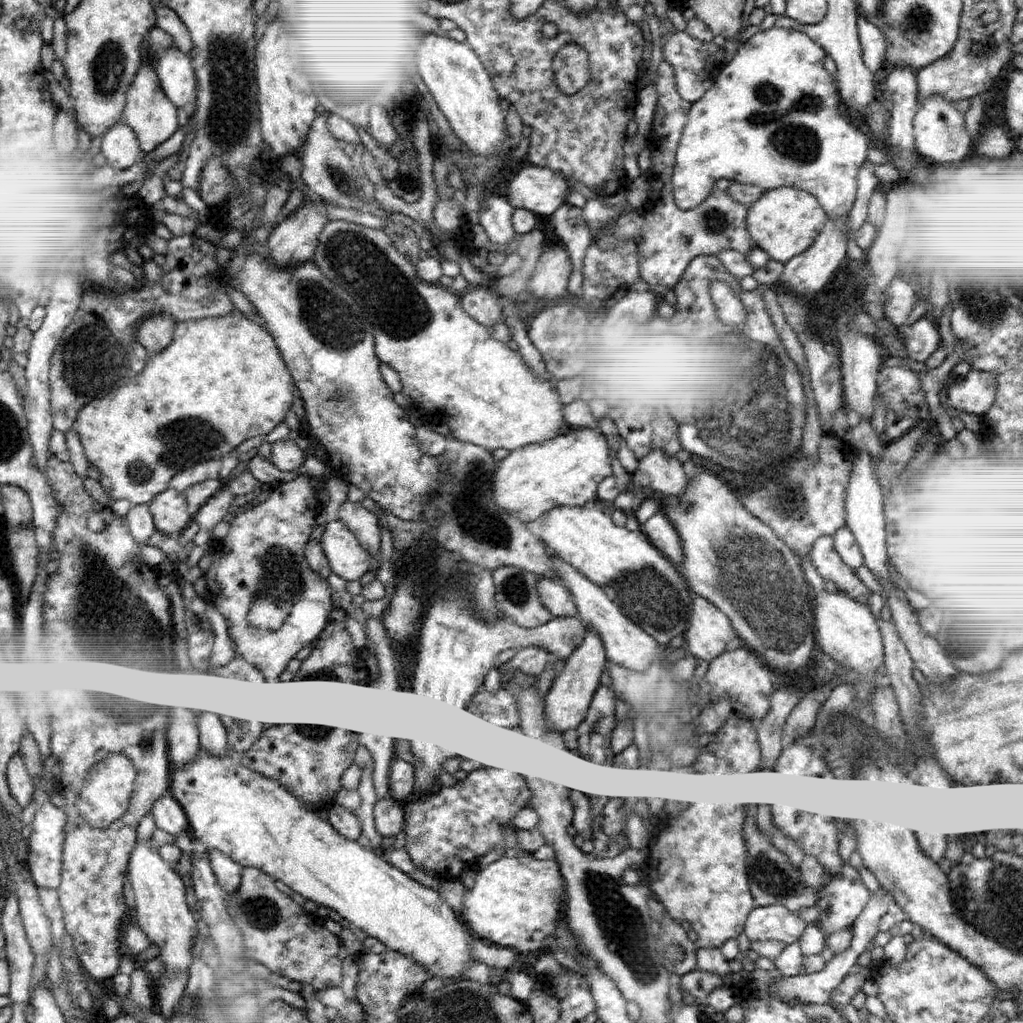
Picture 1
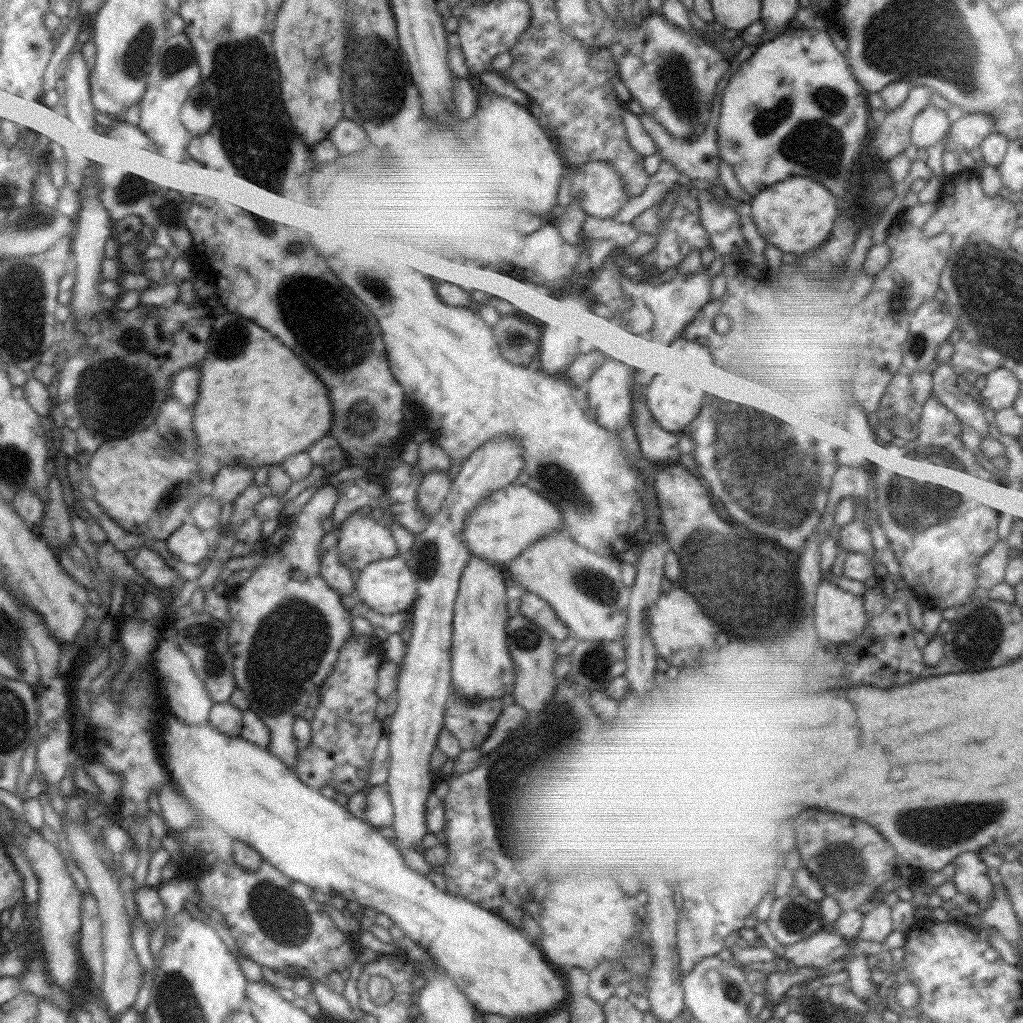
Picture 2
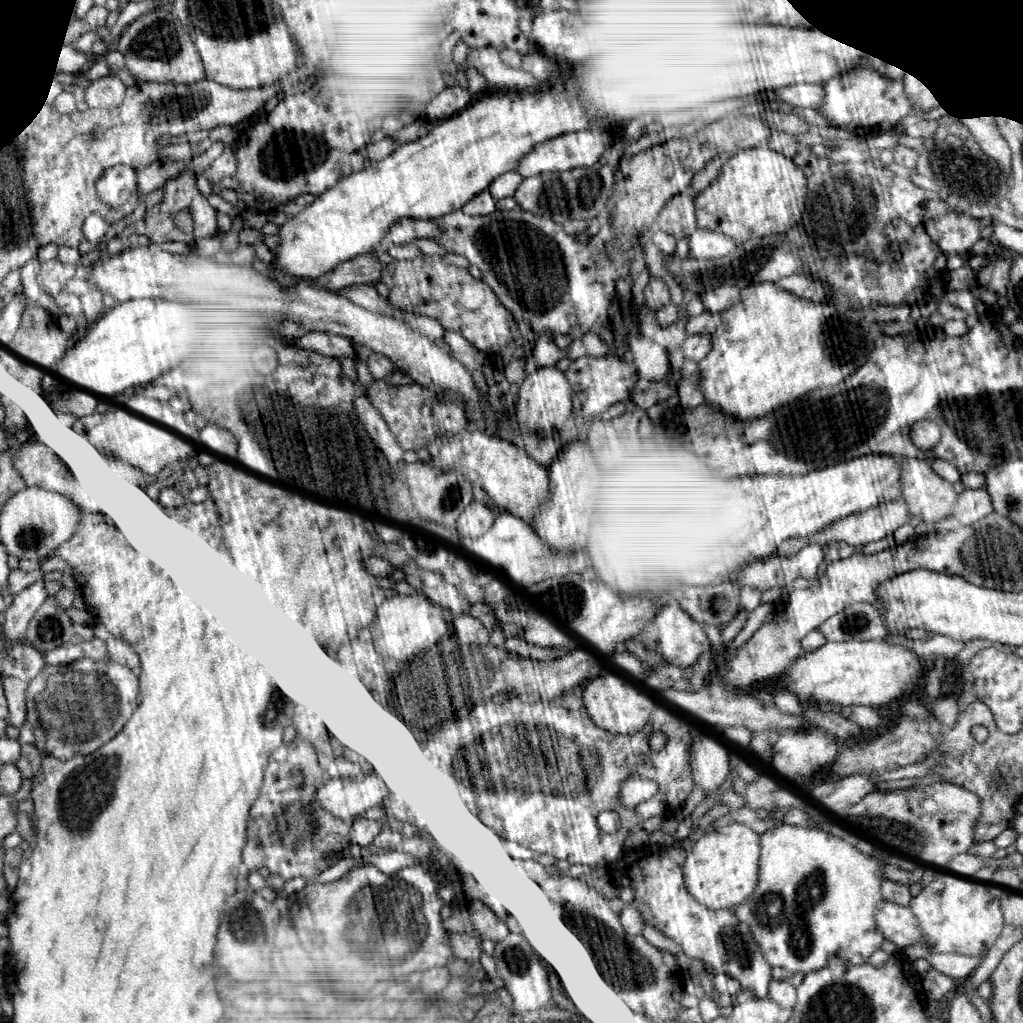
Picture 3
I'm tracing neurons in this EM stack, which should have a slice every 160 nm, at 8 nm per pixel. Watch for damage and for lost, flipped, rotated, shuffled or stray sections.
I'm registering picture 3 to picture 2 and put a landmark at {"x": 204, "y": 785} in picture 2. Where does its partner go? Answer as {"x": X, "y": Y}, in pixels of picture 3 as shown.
{"x": 444, "y": 137}

